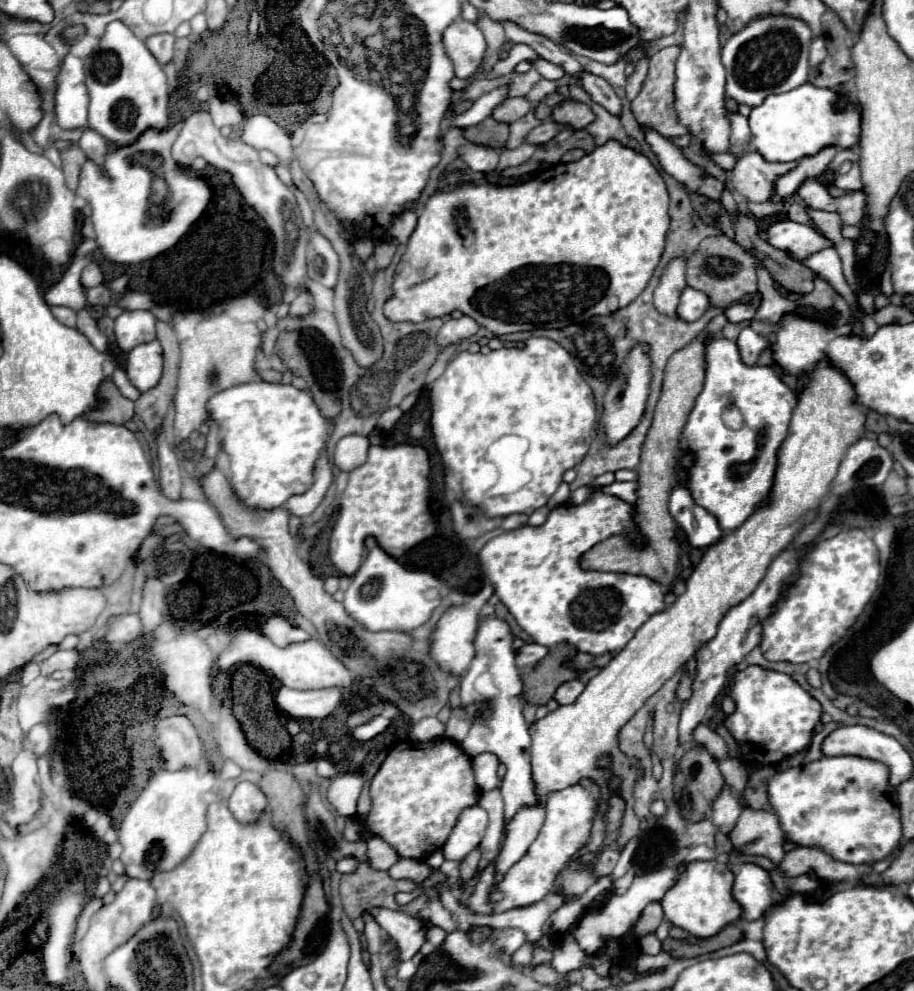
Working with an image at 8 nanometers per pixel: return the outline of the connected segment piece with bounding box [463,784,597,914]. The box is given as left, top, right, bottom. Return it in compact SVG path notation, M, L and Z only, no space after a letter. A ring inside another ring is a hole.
M581 784L547 794L545 822L543 822L543 828L539 830L539 836L529 846L527 854L515 866L511 866L499 882L495 882L497 864L495 864L495 860L489 862L477 874L477 884L463 906L475 914L497 914L497 912L505 912L511 908L523 908L523 906L543 900L553 890L555 880L561 874L561 870L569 866L569 862L581 848L587 846L587 842L591 838L591 828L593 828L595 816L597 816L597 802L589 794L589 790L583 788ZM493 888L499 888L503 892L501 900L491 900L489 894Z

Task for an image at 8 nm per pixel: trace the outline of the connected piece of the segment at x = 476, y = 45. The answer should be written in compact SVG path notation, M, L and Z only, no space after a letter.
M463 18L455 20L443 32L443 44L447 56L453 60L455 76L461 80L469 80L479 68L487 50L487 42L477 24L467 22Z

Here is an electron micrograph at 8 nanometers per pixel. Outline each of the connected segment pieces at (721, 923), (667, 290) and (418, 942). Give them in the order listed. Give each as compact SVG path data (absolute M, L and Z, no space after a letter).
M691 862L679 882L661 900L665 918L697 938L711 938L725 926L741 918L741 906L731 894L733 872L725 862Z
M675 258L667 264L667 268L663 270L661 282L655 290L655 306L661 314L679 320L677 318L677 302L681 298L681 292L685 290L685 260Z
M377 908L373 910L373 916L377 924L389 934L389 940L393 940L401 950L401 960L411 960L427 940L427 928L423 920L415 916L389 908Z

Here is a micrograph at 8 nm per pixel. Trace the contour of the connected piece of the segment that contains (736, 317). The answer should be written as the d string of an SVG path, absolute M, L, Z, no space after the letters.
M757 298L751 304L733 304L725 308L725 316L729 322L743 322L743 320L751 320L755 316L755 308L757 308Z

